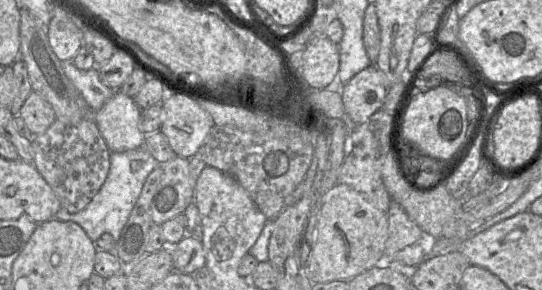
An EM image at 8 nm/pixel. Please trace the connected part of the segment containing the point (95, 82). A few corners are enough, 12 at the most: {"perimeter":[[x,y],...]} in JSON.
{"perimeter":[[98,67],[62,68],[93,113],[116,91],[101,81]]}

